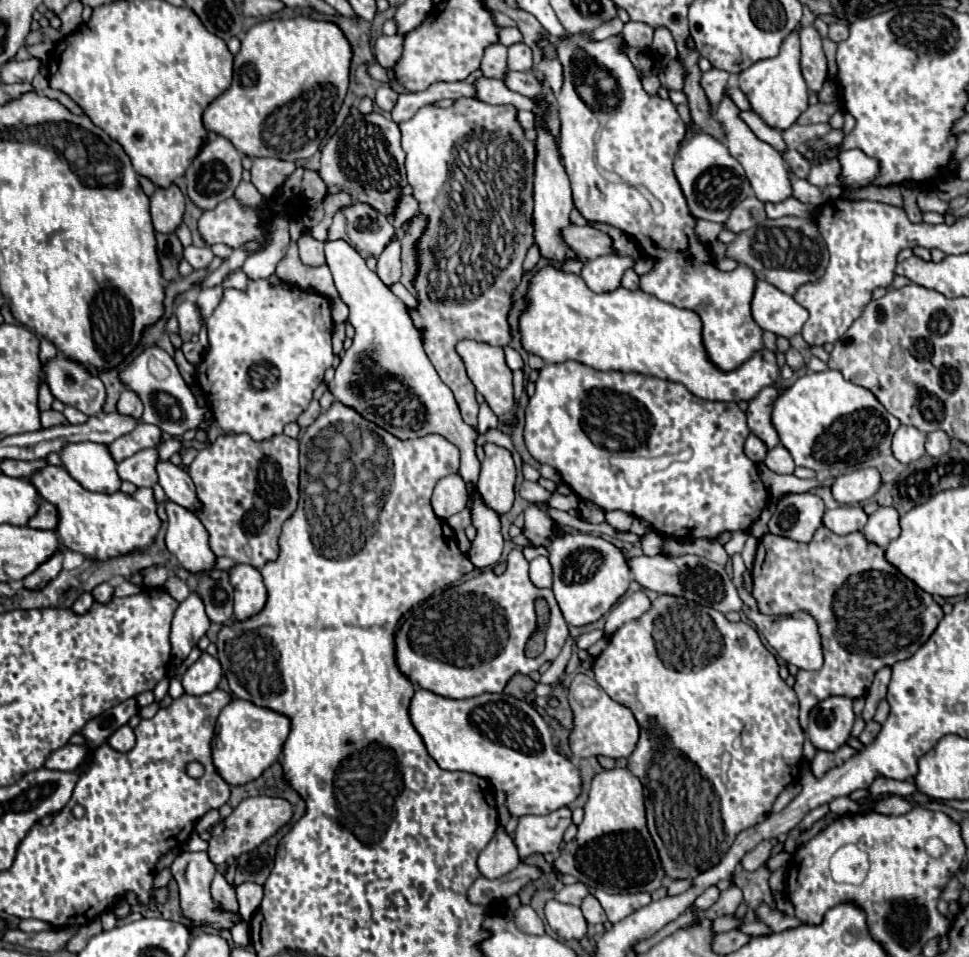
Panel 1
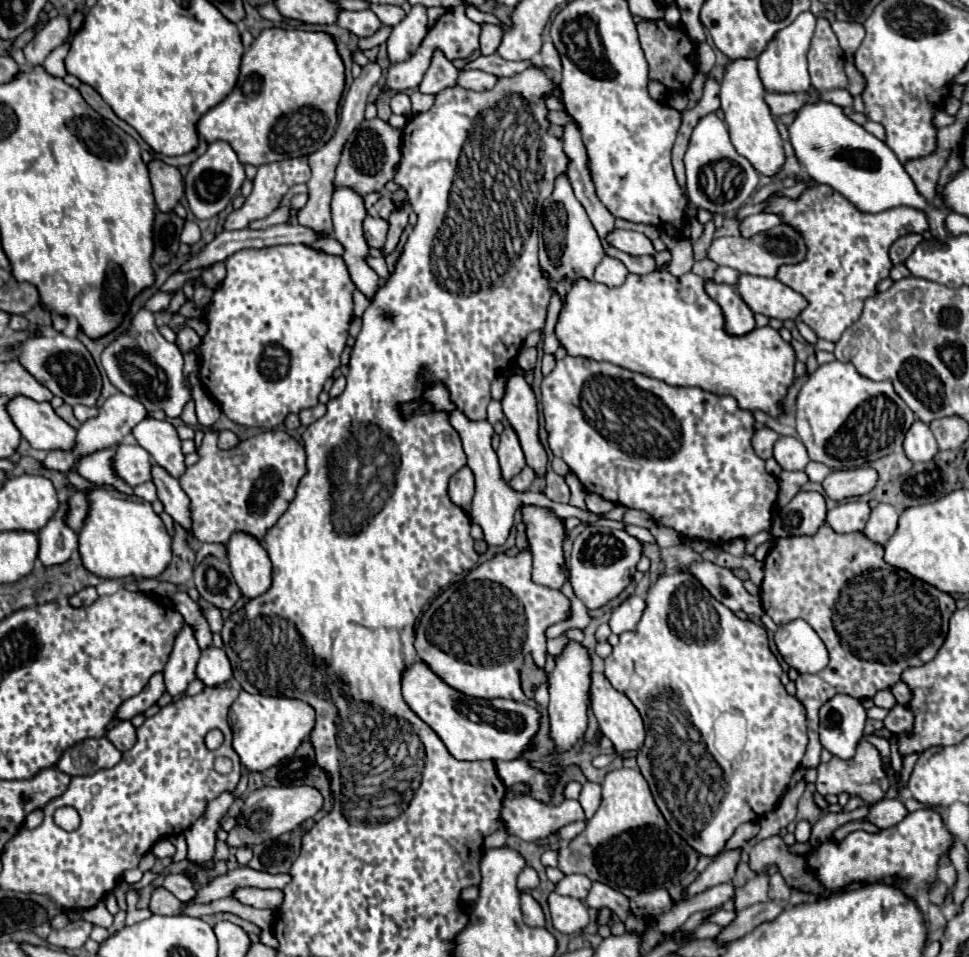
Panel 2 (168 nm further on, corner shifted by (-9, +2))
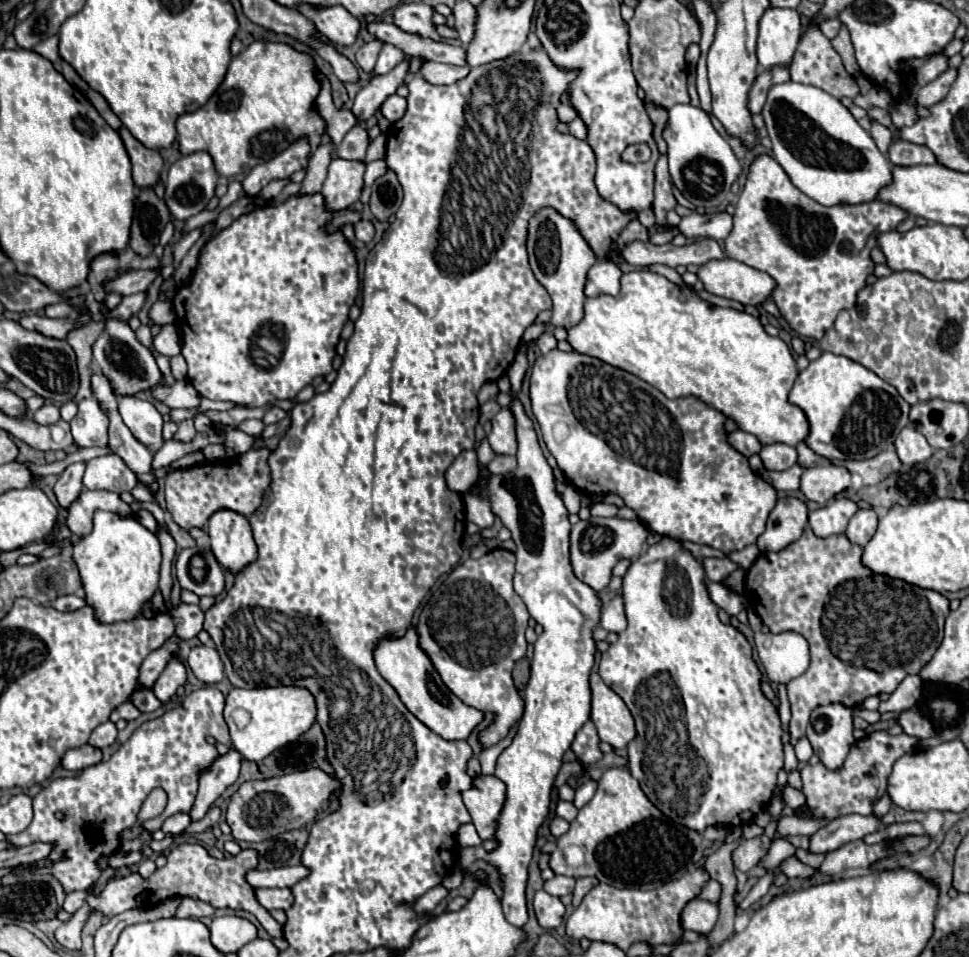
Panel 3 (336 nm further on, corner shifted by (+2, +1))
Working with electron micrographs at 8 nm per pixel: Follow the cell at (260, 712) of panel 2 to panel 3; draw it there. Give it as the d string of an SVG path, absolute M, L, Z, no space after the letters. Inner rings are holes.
M279 685L279 687L261 687L261 689L231 689L225 703L225 721L229 725L231 741L235 749L249 761L263 761L275 749L295 741L303 735L317 717L317 705L313 695L305 687ZM243 709L249 713L249 721L243 727L237 727L233 721L233 711Z

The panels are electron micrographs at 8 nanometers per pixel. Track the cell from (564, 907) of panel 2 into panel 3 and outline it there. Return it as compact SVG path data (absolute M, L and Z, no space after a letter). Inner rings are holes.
M541 889L541 891L535 893L533 907L535 907L537 921L545 931L555 929L555 927L559 927L563 923L565 905L559 901L559 897L553 897L553 895L549 895L549 893L545 893Z

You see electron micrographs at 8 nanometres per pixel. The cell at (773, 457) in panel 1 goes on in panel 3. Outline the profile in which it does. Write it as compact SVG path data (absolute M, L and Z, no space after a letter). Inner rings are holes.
M785 443L765 445L759 453L765 469L771 471L785 471L797 463L797 451Z

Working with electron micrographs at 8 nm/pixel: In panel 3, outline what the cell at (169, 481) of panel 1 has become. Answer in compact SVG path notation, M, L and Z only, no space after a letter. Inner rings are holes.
M135 395L119 397L119 413L123 417L123 423L135 433L135 437L149 447L151 451L159 451L163 445L161 437L161 427L163 427L163 417L161 413L153 407L153 403L143 401Z

